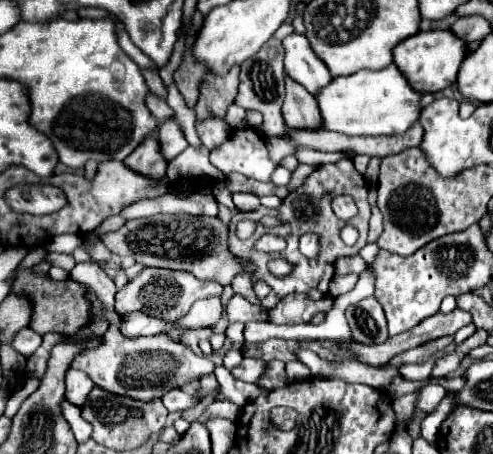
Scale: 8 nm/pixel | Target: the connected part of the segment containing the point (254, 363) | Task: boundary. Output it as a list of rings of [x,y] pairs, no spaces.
[[[243,358],[241,366],[233,370],[233,376],[245,382],[257,382],[265,374],[267,362],[261,358]]]

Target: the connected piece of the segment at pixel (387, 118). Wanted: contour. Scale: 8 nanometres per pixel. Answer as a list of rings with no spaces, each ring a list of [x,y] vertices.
[[[391,64],[383,70],[361,70],[361,72],[351,74],[351,76],[333,78],[329,82],[329,86],[323,86],[319,90],[315,100],[317,100],[317,106],[321,110],[323,128],[339,132],[339,134],[349,134],[349,136],[381,136],[385,132],[401,134],[419,120],[419,112],[421,112],[421,108],[419,108],[421,94],[415,92],[407,84],[407,80],[403,78],[403,74],[397,70],[395,64]]]

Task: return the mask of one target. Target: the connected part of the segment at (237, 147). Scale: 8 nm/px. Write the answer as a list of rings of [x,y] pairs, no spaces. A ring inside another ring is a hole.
[[[255,128],[239,130],[225,144],[221,144],[221,148],[213,150],[211,164],[223,174],[239,172],[261,182],[271,182],[271,174],[277,168],[277,164],[269,158],[265,140]]]

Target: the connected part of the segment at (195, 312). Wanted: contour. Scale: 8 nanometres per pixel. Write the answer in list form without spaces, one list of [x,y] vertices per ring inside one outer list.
[[[217,296],[207,298],[207,300],[197,300],[191,310],[187,312],[187,316],[183,316],[179,320],[179,326],[185,328],[211,328],[223,314],[223,306],[221,300]]]

